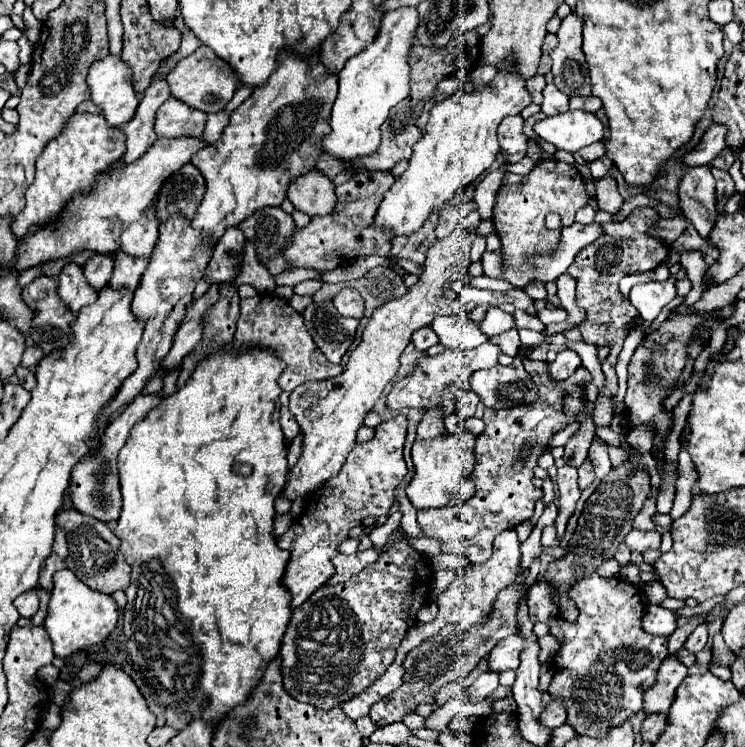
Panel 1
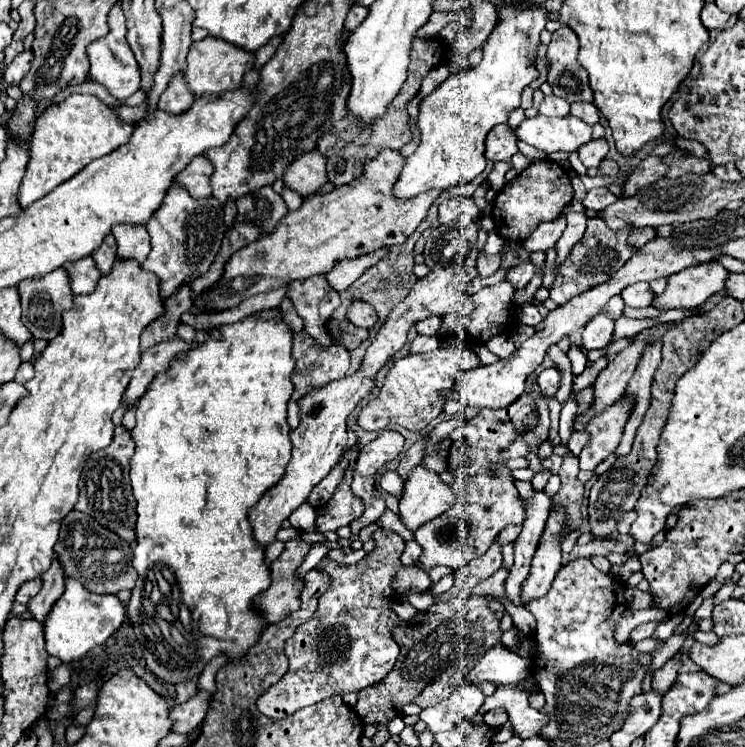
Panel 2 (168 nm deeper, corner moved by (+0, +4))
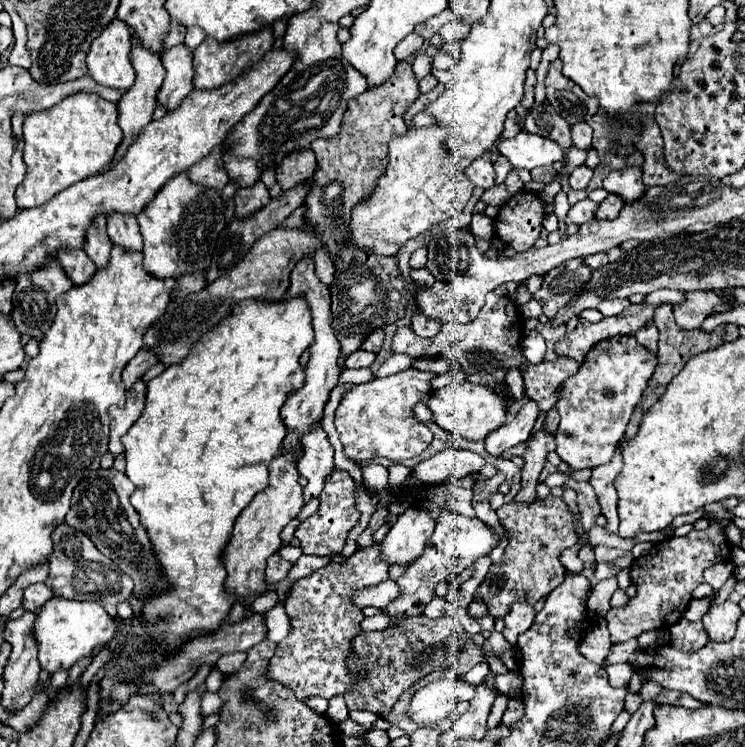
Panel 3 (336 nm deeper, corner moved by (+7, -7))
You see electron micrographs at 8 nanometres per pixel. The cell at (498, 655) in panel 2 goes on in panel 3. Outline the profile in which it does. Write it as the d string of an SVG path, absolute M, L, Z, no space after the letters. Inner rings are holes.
M437 680L413 694L407 716L419 728L435 726L445 720L459 702L471 700L473 696L475 686L463 680Z

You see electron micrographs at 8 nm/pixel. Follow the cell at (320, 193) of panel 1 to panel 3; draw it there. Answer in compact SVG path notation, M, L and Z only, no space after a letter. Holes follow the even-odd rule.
M311 148L291 152L285 156L285 160L277 166L277 182L281 184L283 190L293 188L295 184L307 182L317 168L317 160Z

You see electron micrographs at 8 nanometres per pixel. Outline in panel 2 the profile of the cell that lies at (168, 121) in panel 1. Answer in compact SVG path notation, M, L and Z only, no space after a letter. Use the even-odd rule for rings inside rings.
M178 73L176 77L172 77L168 89L164 91L164 95L160 97L160 103L158 103L158 109L170 113L170 115L180 115L184 111L188 111L194 103L194 95L192 91L188 89L182 73Z

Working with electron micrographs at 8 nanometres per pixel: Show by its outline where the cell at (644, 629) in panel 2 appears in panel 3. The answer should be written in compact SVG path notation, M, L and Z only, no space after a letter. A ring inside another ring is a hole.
M629 640L629 642L621 642L621 644L615 644L611 646L605 662L603 662L603 668L607 668L609 664L619 664L619 662L625 662L637 648L637 640Z

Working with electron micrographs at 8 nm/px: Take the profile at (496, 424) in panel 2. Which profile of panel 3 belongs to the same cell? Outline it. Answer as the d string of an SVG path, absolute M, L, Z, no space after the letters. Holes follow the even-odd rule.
M445 510L441 514L441 518L437 520L435 532L429 538L423 556L419 560L415 560L405 570L405 574L397 580L397 584L401 588L401 596L397 600L393 600L393 604L389 604L389 608L381 608L383 614L387 614L387 616L393 618L393 622L389 626L399 626L407 618L419 616L423 612L423 608L433 600L435 586L439 582L449 580L449 576L463 572L477 558L489 554L497 544L499 544L497 534L487 524L483 524L479 518L465 518L465 516L459 516L455 512Z

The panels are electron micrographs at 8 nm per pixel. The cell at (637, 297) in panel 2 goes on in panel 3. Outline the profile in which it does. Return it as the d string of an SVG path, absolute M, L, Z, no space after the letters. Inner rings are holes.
M617 298L617 300L603 300L599 306L597 306L597 310L603 314L603 316L617 316L617 314L621 314L627 306L629 306L631 302L627 300L627 298Z

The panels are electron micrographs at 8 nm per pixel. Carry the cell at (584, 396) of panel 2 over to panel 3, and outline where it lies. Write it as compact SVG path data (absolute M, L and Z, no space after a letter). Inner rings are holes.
M635 334L613 336L595 344L577 374L563 382L559 402L555 406L561 416L559 430L555 434L555 452L571 466L571 470L595 468L613 458L617 442L623 440L625 426L635 404L641 400L655 366L657 354L645 350L645 346L635 340Z

